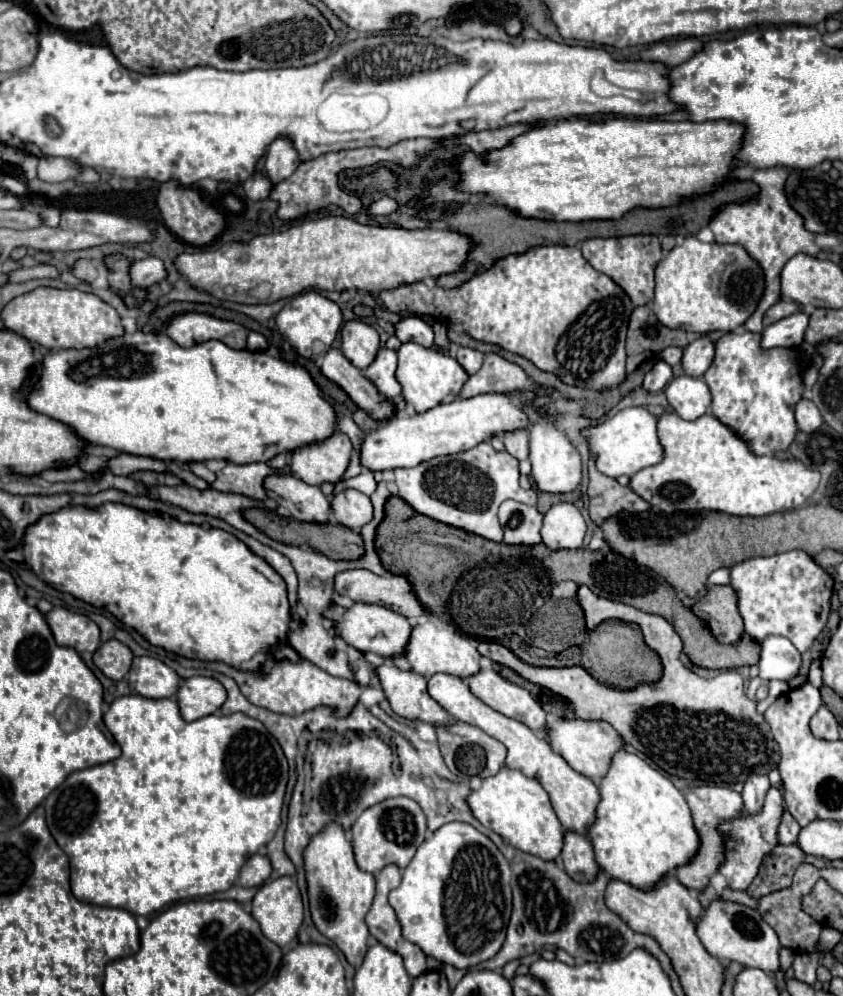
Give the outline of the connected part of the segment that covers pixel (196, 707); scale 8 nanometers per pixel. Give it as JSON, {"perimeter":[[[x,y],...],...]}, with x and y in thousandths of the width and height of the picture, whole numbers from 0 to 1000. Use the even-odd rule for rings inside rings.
{"perimeter":[[[229,679],[219,683],[210,695],[212,713],[222,725],[231,725],[241,719],[260,715],[267,703],[267,691],[255,681],[246,679]]]}

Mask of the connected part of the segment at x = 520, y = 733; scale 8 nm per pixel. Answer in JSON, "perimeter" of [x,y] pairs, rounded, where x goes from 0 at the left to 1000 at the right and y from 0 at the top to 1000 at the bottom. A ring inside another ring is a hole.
{"perimeter":[[[516,677],[509,681],[509,697],[542,723],[561,727],[566,731],[571,731],[575,737],[590,741],[592,745],[597,745],[604,753],[601,757],[601,771],[611,771],[618,777],[623,777],[625,781],[637,781],[642,785],[642,789],[651,795],[656,811],[668,827],[670,833],[684,835],[684,837],[696,837],[699,831],[706,825],[706,813],[708,807],[713,805],[713,797],[711,791],[706,789],[706,785],[701,781],[694,781],[692,777],[682,775],[670,761],[665,761],[661,755],[656,755],[656,751],[651,749],[651,745],[647,741],[642,741],[639,737],[635,737],[632,733],[628,733],[623,727],[597,719],[594,715],[585,713],[582,709],[578,709],[575,705],[571,705],[566,699],[561,699],[561,695],[556,693],[556,687],[542,679],[533,679],[533,677]]]}

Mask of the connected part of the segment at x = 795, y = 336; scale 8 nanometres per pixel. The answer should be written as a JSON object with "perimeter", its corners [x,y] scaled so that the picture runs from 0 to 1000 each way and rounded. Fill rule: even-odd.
{"perimeter":[[[943,313],[917,327],[910,327],[905,331],[905,345],[907,349],[917,347],[948,347],[953,343],[953,333],[960,327],[960,315],[957,313]]]}

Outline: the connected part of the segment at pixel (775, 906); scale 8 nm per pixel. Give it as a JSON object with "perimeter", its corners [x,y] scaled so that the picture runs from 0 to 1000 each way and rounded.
{"perimeter":[[[950,867],[943,876],[943,882],[941,882],[941,888],[931,894],[924,894],[924,896],[915,896],[910,900],[905,900],[900,904],[900,918],[905,920],[905,924],[922,936],[924,940],[924,946],[929,952],[936,952],[936,954],[945,954],[945,956],[967,956],[969,950],[972,950],[972,938],[974,938],[974,930],[953,914],[950,910],[950,902],[967,890],[967,886],[974,882],[974,873],[962,869],[962,867]]]}

